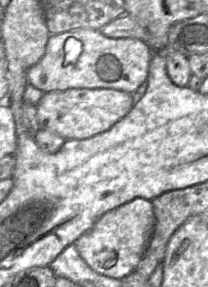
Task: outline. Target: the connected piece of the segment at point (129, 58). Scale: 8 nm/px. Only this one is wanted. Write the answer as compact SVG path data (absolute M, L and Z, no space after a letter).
M95 29L51 34L43 57L28 69L27 80L44 92L112 88L132 94L147 81L153 54L152 48L138 38L110 38Z

